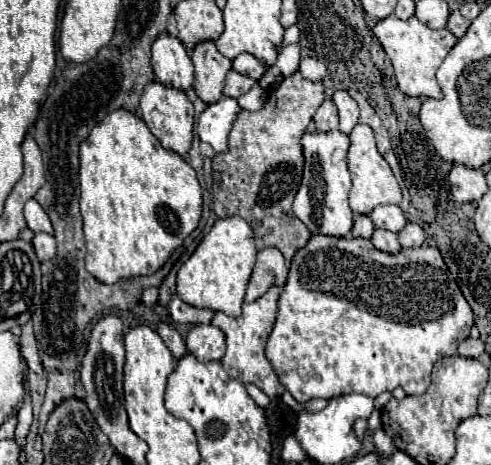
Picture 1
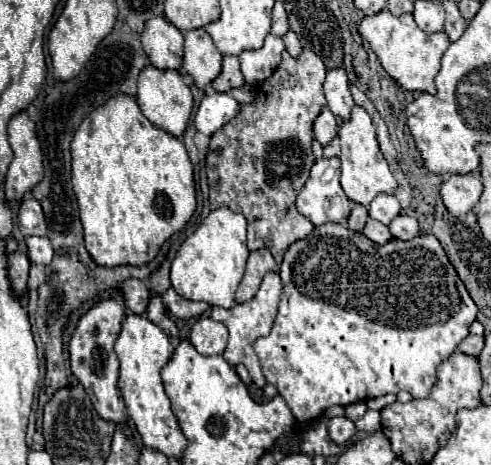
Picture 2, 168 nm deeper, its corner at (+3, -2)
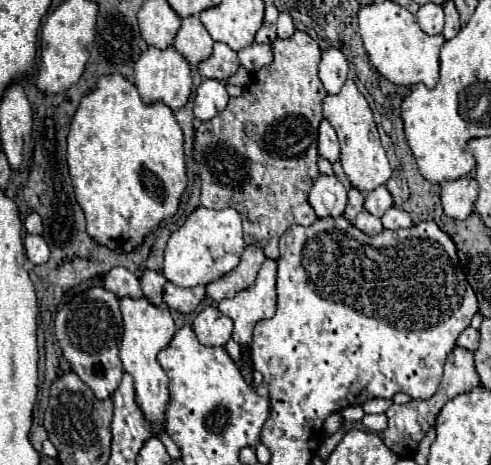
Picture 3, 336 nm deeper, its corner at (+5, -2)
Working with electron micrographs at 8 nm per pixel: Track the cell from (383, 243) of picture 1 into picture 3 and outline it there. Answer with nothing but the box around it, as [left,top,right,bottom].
[352,209,384,235]

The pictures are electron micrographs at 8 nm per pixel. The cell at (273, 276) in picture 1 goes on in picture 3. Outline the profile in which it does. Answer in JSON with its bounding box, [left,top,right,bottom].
[206,245,266,301]

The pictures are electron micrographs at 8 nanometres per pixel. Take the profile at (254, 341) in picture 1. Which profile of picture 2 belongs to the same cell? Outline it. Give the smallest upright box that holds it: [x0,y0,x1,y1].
[210,273,282,389]

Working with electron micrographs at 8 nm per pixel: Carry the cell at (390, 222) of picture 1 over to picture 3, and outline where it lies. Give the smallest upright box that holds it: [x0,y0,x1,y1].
[364,185,394,217]

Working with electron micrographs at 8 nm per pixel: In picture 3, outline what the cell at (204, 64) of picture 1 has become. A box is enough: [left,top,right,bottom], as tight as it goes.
[174,15,212,65]

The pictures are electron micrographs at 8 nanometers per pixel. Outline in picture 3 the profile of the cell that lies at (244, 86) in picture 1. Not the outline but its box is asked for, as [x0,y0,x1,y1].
[198,43,238,81]

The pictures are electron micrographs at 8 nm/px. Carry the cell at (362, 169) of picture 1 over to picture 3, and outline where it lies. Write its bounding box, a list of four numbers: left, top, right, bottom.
[324,79,390,193]

